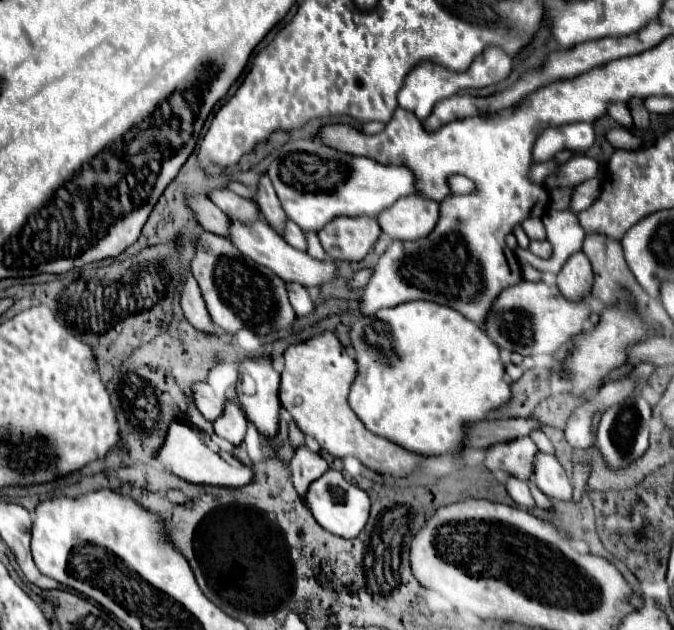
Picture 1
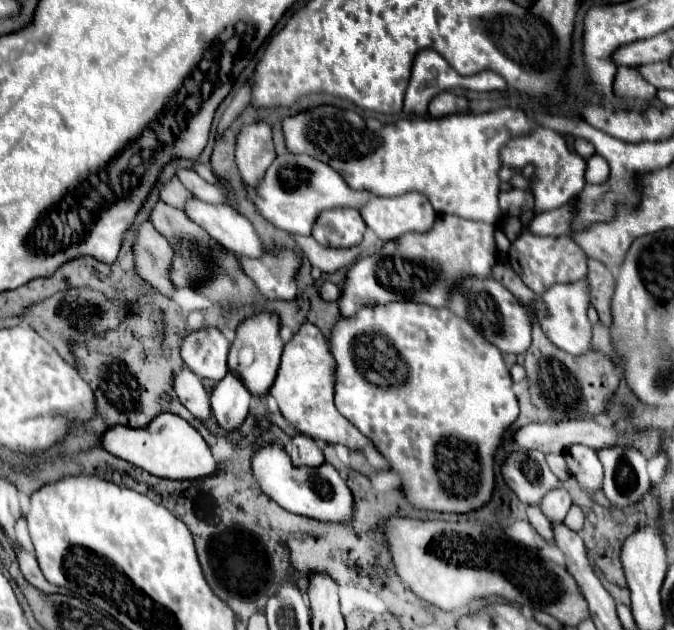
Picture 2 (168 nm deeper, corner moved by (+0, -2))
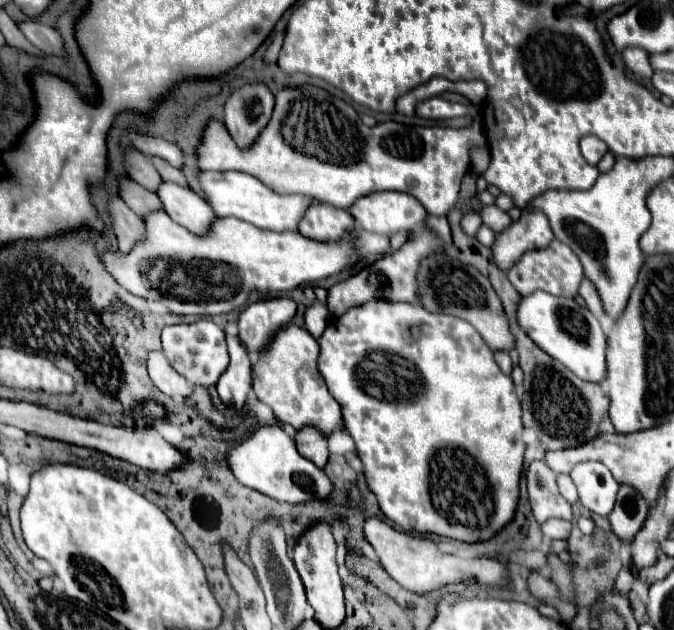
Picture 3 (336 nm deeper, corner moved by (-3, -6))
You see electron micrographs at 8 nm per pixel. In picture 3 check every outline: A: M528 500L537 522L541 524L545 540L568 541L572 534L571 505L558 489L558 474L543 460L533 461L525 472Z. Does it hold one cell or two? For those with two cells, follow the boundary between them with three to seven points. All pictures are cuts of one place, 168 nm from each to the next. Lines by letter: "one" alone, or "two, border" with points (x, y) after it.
A: two, border (570, 522), (560, 518), (549, 518), (541, 525)

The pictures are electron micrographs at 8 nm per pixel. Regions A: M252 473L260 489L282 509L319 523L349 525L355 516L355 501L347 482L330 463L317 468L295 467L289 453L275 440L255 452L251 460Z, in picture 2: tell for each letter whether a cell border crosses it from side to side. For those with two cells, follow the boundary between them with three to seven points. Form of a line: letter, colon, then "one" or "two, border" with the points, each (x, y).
A: one

